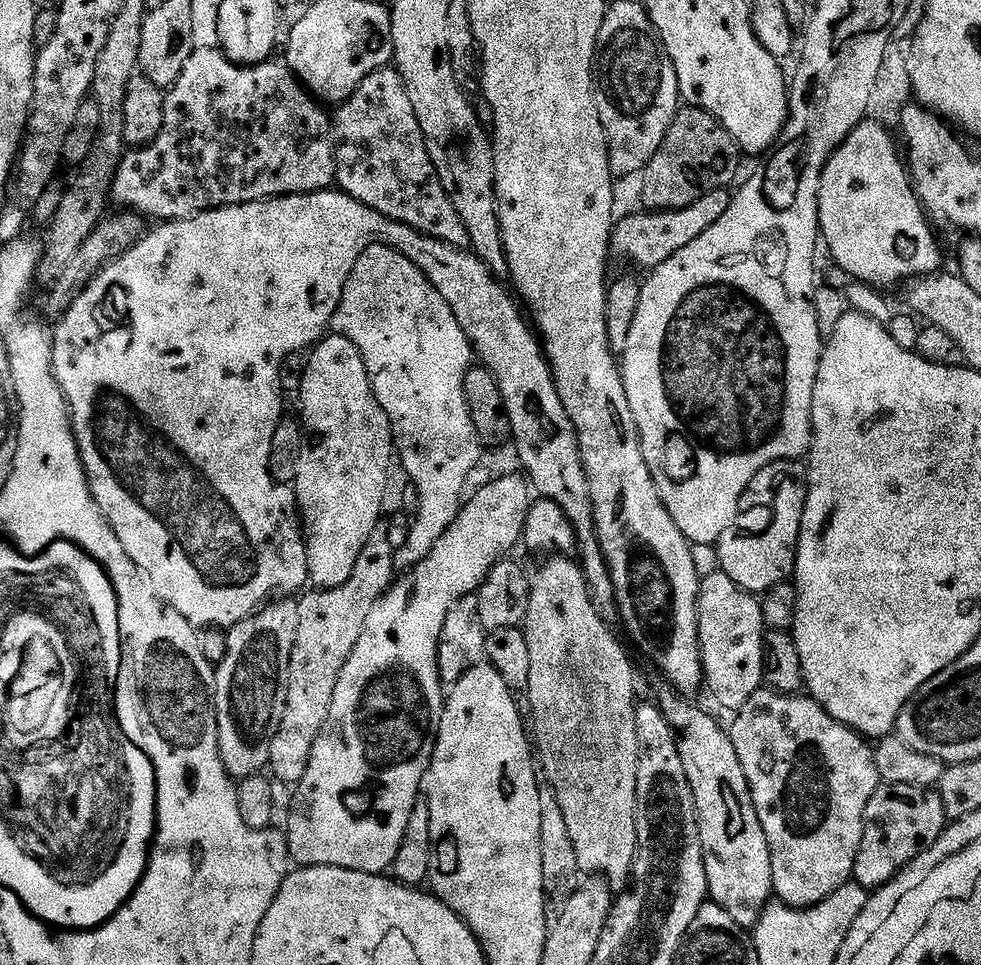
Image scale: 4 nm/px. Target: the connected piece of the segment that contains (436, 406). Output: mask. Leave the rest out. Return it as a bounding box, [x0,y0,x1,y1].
[330,242,482,574]

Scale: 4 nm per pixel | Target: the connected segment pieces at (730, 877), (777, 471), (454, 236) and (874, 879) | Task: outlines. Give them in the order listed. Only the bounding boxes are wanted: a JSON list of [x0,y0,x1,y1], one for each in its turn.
[[654,686,774,930],[715,460,808,594],[335,67,471,249],[852,783,948,890]]

